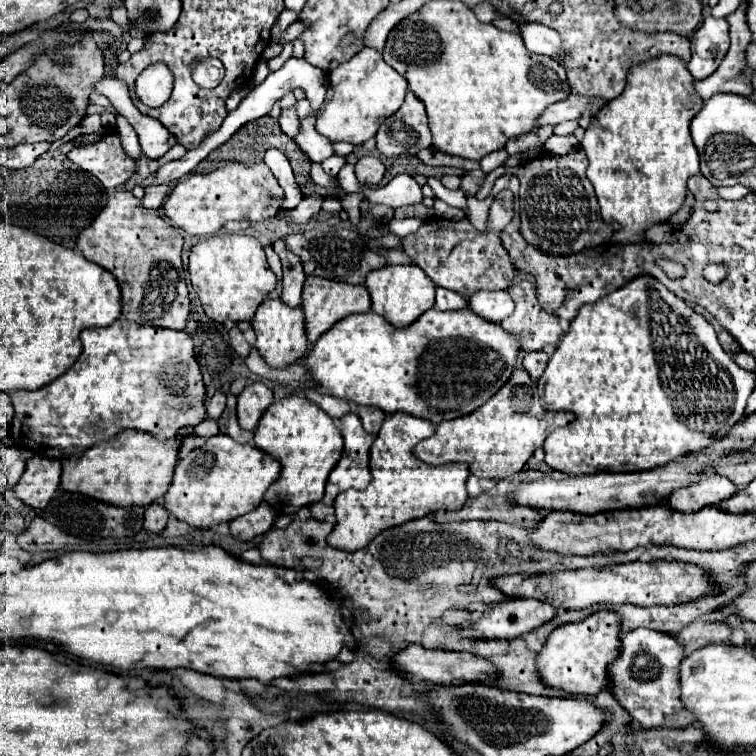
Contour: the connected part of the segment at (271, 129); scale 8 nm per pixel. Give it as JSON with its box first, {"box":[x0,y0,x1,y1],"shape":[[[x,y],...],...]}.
{"box":[205,116,329,196],"shape":[[[271,116],[257,118],[257,120],[251,122],[249,126],[239,128],[221,148],[213,150],[205,160],[211,162],[211,164],[215,164],[215,162],[227,162],[227,160],[237,160],[237,162],[243,162],[243,164],[255,164],[255,162],[261,162],[261,160],[263,160],[263,154],[265,154],[265,150],[269,150],[269,148],[279,148],[283,154],[287,154],[287,158],[291,160],[293,172],[295,172],[295,180],[297,180],[297,184],[299,184],[299,188],[301,188],[301,192],[303,192],[305,196],[309,196],[309,194],[313,194],[313,192],[323,194],[323,196],[329,196],[325,188],[317,186],[317,184],[311,180],[311,176],[309,176],[311,160],[303,154],[303,150],[301,150],[291,138],[287,138],[287,136],[281,132],[279,120],[275,120],[275,118],[271,118]]]}

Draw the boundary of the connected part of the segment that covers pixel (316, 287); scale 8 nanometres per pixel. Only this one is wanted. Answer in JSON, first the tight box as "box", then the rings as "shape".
{"box":[303,276,371,344],"shape":[[[307,276],[303,286],[303,314],[305,314],[305,328],[307,338],[313,344],[323,332],[327,332],[337,320],[355,314],[355,312],[369,312],[371,310],[371,298],[365,286],[353,286],[345,282],[335,282],[319,276]]]}

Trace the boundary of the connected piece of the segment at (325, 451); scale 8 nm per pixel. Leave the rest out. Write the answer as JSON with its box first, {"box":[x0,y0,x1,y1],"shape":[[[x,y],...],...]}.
{"box":[255,396,343,516],"shape":[[[285,396],[275,400],[255,428],[255,446],[271,454],[281,464],[281,476],[269,486],[265,500],[295,516],[299,508],[323,498],[325,482],[343,454],[343,436],[333,418],[305,396]]]}

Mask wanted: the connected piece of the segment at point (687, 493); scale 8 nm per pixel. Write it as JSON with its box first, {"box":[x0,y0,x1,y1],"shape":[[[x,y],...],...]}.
{"box":[665,474,737,512],"shape":[[[701,474],[699,480],[687,488],[671,492],[665,502],[677,512],[697,512],[703,506],[719,504],[737,492],[735,484],[717,474]]]}

